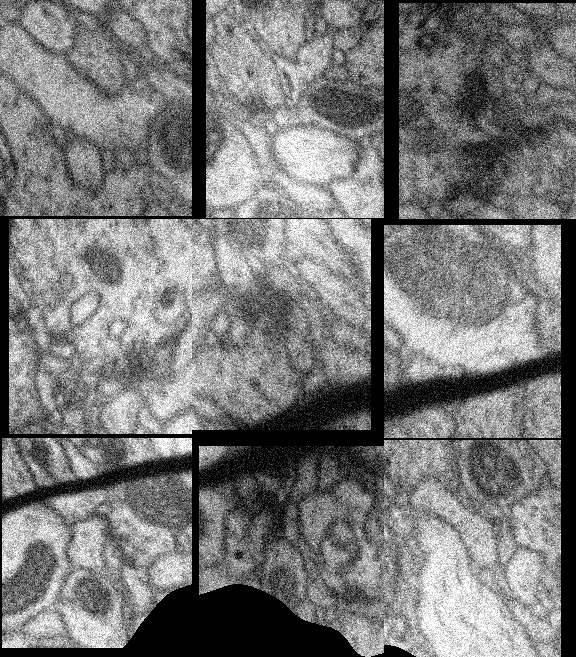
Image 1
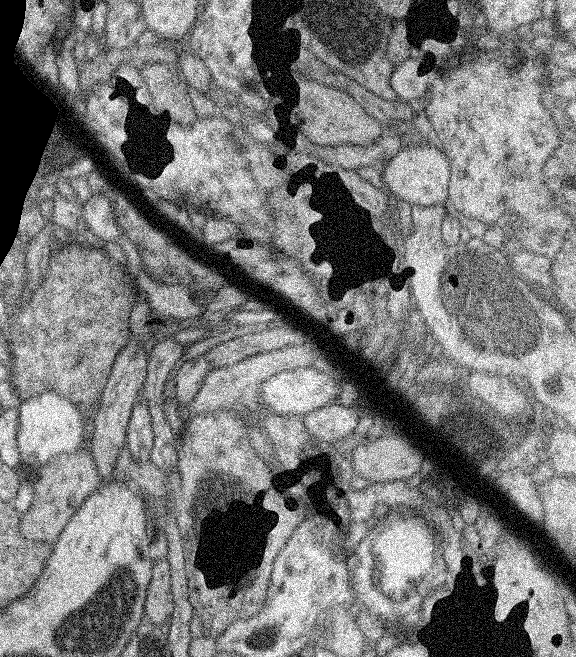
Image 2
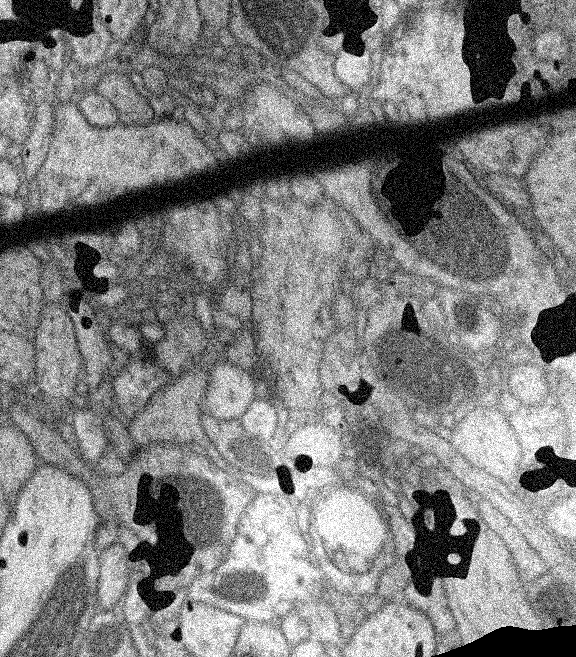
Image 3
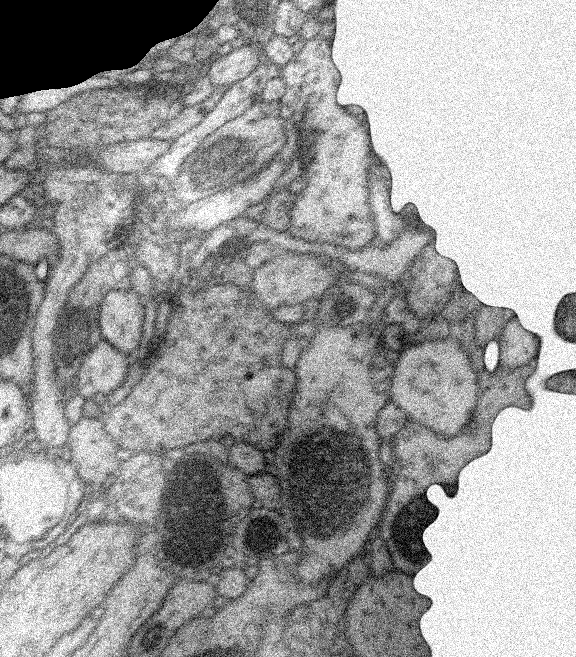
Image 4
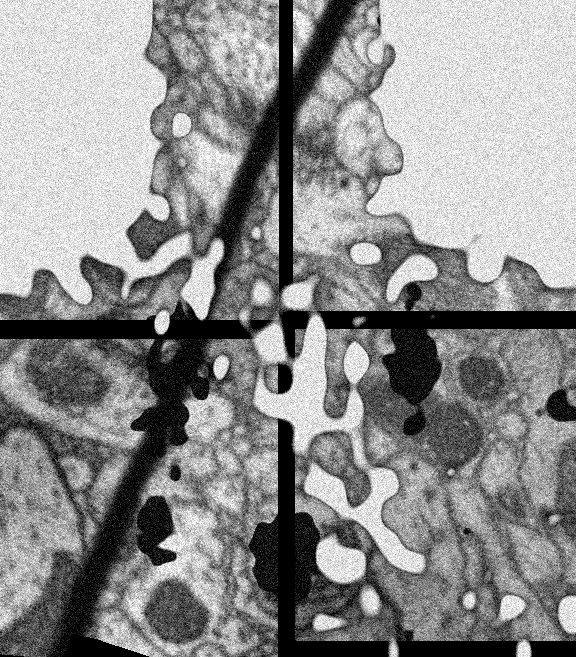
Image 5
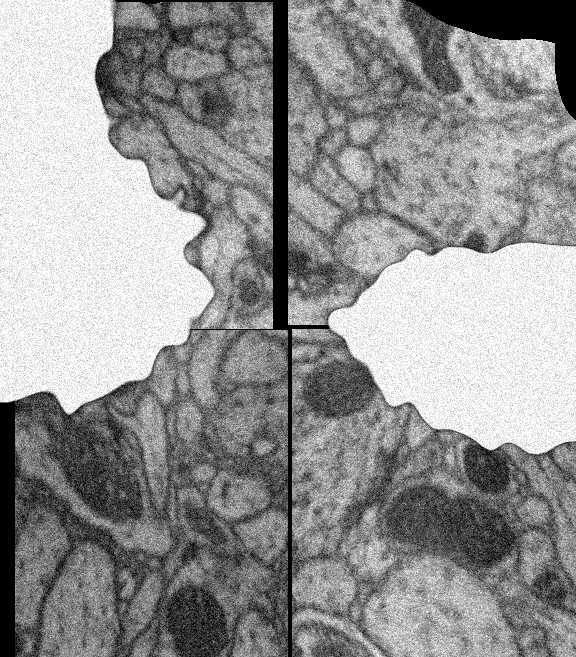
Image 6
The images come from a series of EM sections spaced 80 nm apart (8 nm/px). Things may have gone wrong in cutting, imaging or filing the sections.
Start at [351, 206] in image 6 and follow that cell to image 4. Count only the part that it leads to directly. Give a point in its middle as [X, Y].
[488, 323]

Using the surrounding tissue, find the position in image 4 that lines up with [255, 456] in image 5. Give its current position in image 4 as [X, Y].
[94, 429]

